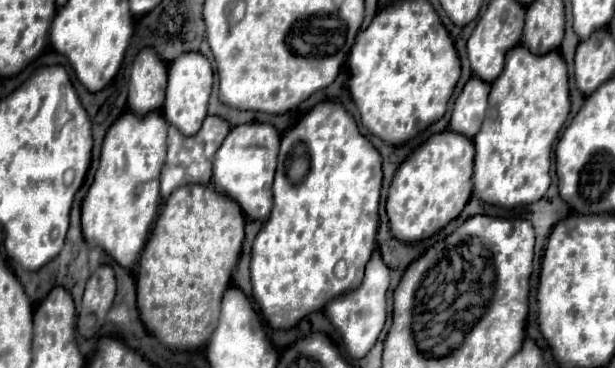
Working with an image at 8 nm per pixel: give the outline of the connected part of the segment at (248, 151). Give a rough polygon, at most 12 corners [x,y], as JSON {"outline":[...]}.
{"outline":[[234,127],[212,183],[250,219],[272,211],[280,133]]}

